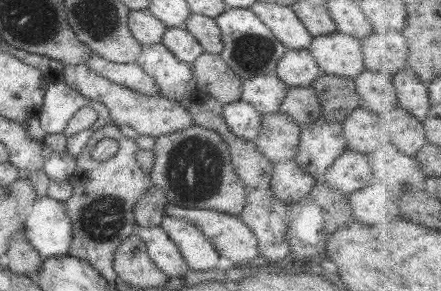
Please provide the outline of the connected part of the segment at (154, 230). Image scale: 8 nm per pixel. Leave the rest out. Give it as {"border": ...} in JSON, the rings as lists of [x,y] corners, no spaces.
{"border":[[[160,226],[139,227],[137,235],[143,241],[149,258],[162,274],[183,274],[189,269],[177,245],[171,242]]]}

